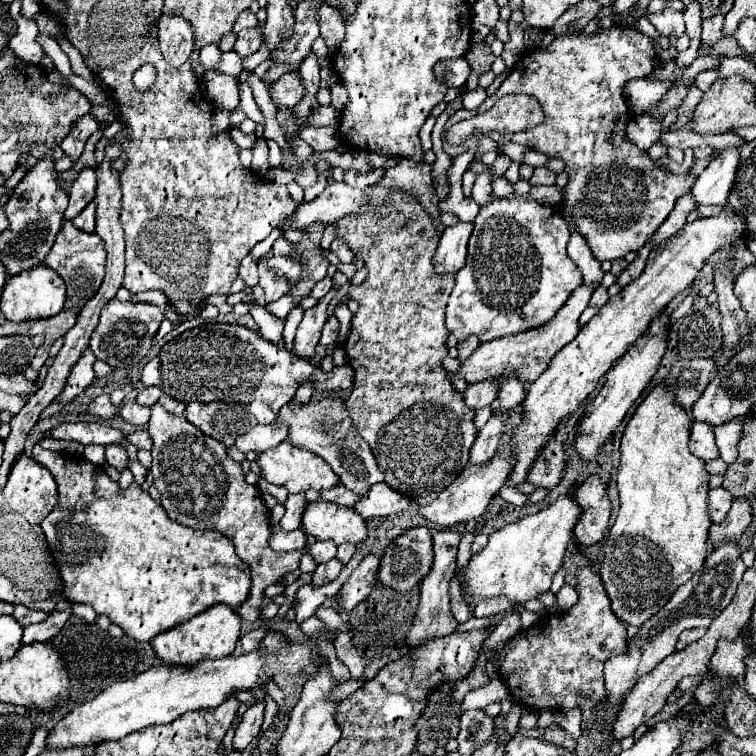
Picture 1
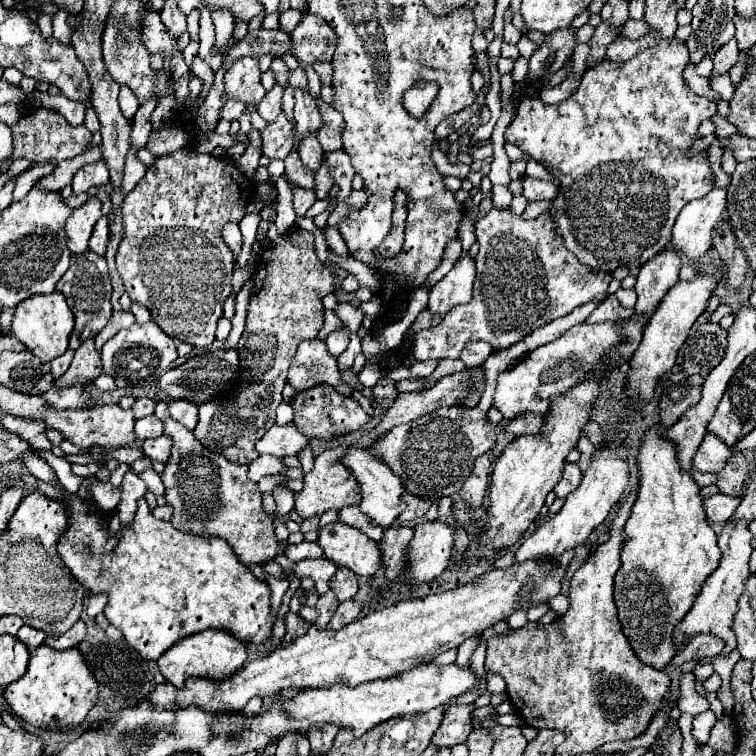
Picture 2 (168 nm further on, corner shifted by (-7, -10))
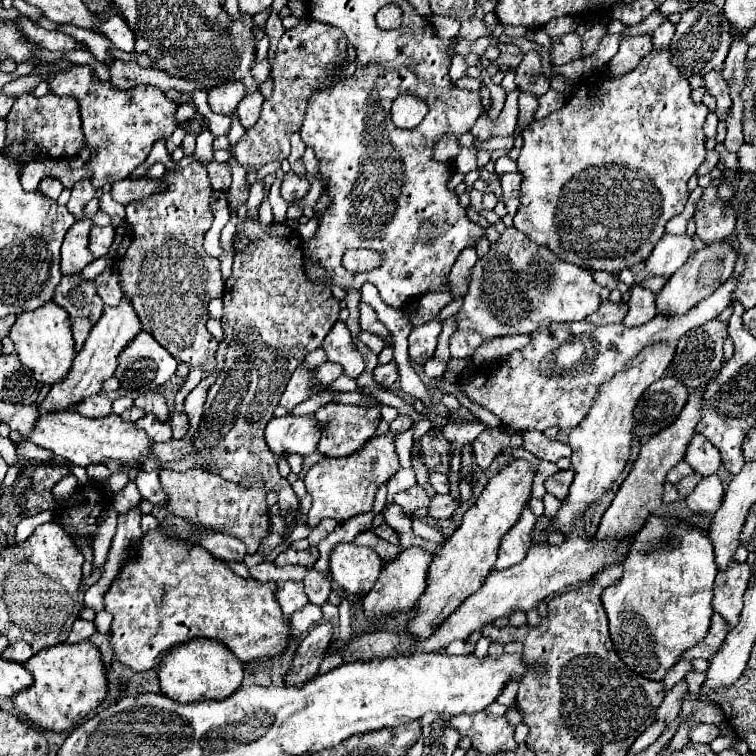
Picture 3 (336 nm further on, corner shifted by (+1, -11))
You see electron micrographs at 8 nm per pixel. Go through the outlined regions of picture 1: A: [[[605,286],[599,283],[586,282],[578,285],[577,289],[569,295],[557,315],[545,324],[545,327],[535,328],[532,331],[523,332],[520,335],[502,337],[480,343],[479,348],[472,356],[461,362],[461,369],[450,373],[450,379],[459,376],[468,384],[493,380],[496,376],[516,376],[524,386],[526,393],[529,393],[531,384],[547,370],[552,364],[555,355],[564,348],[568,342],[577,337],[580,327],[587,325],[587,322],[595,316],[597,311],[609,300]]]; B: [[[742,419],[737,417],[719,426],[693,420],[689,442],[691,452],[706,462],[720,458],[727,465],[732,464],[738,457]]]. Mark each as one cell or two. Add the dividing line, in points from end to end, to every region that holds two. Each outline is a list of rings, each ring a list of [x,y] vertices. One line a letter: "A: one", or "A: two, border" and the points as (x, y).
A: two, border (596, 284), (588, 302), (580, 313), (578, 319), (580, 326)
B: two, border (714, 426), (713, 433), (720, 457)

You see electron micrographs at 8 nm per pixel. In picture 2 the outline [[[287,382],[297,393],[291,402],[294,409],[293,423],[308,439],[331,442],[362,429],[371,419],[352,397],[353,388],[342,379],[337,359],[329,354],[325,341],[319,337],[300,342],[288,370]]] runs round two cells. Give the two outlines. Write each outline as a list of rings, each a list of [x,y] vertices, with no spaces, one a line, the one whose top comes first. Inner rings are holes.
[[[319,337],[300,342],[288,370],[287,382],[296,390],[296,393],[304,393],[306,390],[315,389],[316,386],[328,385],[343,396],[352,397],[353,394],[353,388],[346,384],[338,371],[337,359],[329,354],[325,341],[320,340]]]
[[[328,385],[316,386],[315,389],[295,394],[291,404],[294,409],[293,423],[308,439],[331,442],[335,438],[362,429],[371,419],[353,397],[343,396]]]

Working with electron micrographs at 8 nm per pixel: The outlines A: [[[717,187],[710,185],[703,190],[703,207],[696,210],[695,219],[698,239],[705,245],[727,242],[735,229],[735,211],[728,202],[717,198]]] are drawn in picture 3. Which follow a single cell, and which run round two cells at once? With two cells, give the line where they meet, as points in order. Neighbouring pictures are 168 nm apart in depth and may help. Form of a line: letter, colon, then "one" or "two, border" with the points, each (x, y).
A: one

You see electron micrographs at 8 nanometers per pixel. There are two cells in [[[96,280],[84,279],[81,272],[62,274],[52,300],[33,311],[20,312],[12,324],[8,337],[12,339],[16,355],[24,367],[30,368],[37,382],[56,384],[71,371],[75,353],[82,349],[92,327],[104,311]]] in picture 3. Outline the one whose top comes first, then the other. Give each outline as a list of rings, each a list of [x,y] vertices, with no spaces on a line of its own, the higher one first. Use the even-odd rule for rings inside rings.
[[[81,272],[62,274],[52,300],[66,310],[70,318],[75,351],[80,351],[90,330],[104,311],[105,303],[101,295],[98,295],[96,280],[84,279]]]
[[[50,300],[36,310],[20,312],[12,324],[8,337],[12,339],[16,355],[24,367],[30,368],[37,382],[56,384],[71,371],[75,358],[75,343],[66,310]]]

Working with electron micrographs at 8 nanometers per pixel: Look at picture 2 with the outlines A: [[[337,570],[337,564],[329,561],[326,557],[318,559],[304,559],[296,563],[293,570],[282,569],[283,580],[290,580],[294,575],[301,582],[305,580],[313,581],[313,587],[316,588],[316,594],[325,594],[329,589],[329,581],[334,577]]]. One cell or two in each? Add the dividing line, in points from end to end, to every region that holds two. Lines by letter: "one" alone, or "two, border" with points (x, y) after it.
A: one

